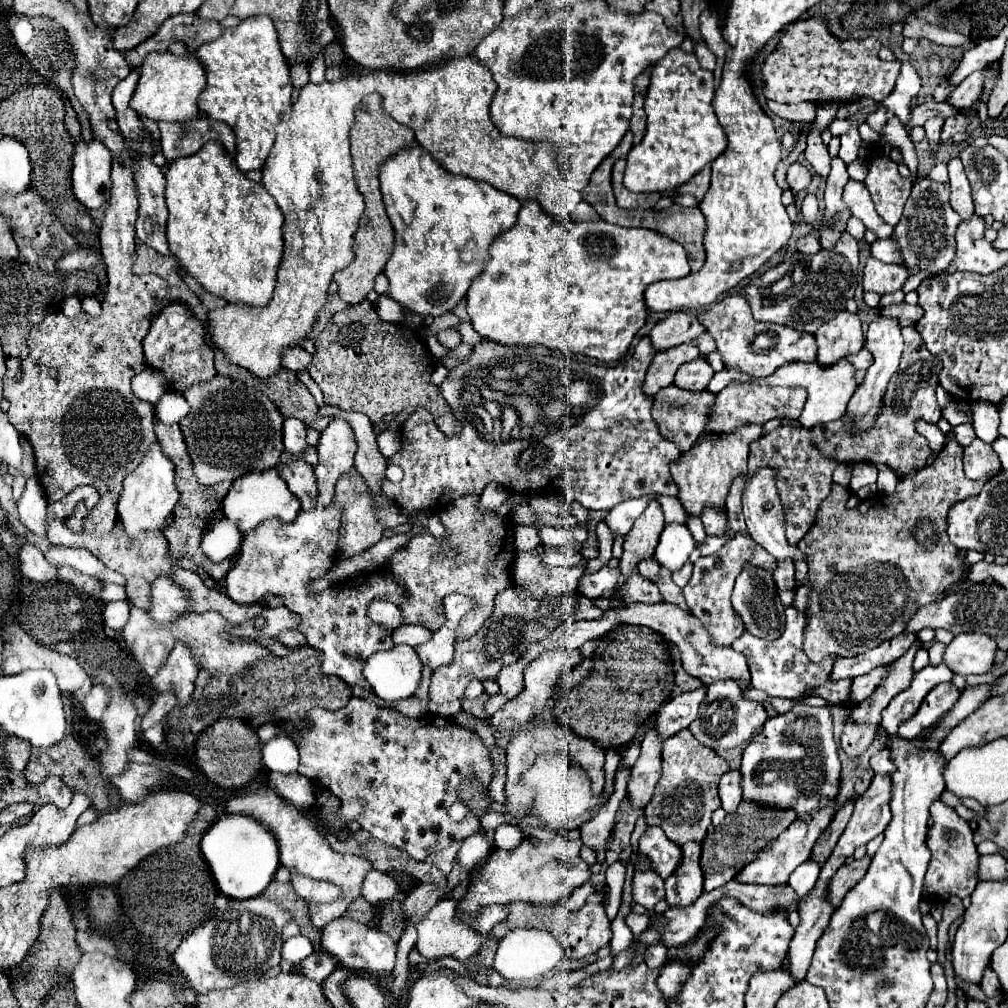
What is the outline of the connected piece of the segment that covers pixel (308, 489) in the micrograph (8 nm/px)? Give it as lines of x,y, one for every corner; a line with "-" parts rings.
292,460
288,464
276,466
284,482
288,484
288,490
300,500
302,510
310,510
316,504
316,478
310,464
304,460

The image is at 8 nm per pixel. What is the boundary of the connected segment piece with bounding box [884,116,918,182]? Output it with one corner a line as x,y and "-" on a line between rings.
890,116
888,122
886,122
886,128
884,128
884,140
888,144
894,144
902,150
902,156
904,156
904,162
906,166
910,168
910,174
912,174
912,182
918,180
918,174
916,174
916,168
918,168
918,158
916,158
916,150
914,150
914,142
910,140
908,132
902,128
900,120
896,116

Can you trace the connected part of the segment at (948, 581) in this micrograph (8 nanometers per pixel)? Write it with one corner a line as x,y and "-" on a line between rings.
948,438
944,450
932,464
918,470
914,478
900,478
894,494
888,496
876,492
852,510
846,508
846,488
838,484
832,486
830,496
820,504
818,524
798,544
808,558
806,586
810,588
808,608
804,612
806,630
802,650
812,662
820,662
830,654
842,658
856,656
894,638
904,632
918,606
932,604
942,590
964,578
966,564
948,540
946,514
952,504
978,494
990,478
984,478
984,482
972,482
962,468
962,450
964,448
960,448
954,438

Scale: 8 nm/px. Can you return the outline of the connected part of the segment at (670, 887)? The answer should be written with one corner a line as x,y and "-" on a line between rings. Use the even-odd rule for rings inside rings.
702,842
684,844
684,860
672,878
666,880
666,902
670,908
692,904
702,894
704,874
700,870
700,846

